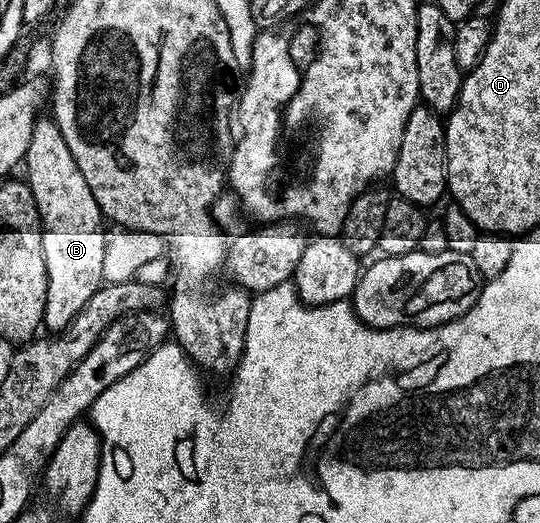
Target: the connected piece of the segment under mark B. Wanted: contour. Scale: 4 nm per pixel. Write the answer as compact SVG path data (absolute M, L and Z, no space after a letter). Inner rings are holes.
M39 118L34 122L32 142L26 151L24 161L24 179L32 190L32 198L36 198L38 212L42 216L42 241L44 242L44 266L48 266L48 294L44 310L44 328L47 333L57 334L64 331L76 318L76 314L96 294L104 281L104 252L107 233L102 233L104 217L96 198L92 198L92 190L88 182L84 182L84 174L80 174L80 166L76 166L76 158L72 158L72 150L68 150L68 142L54 125L53 119Z

